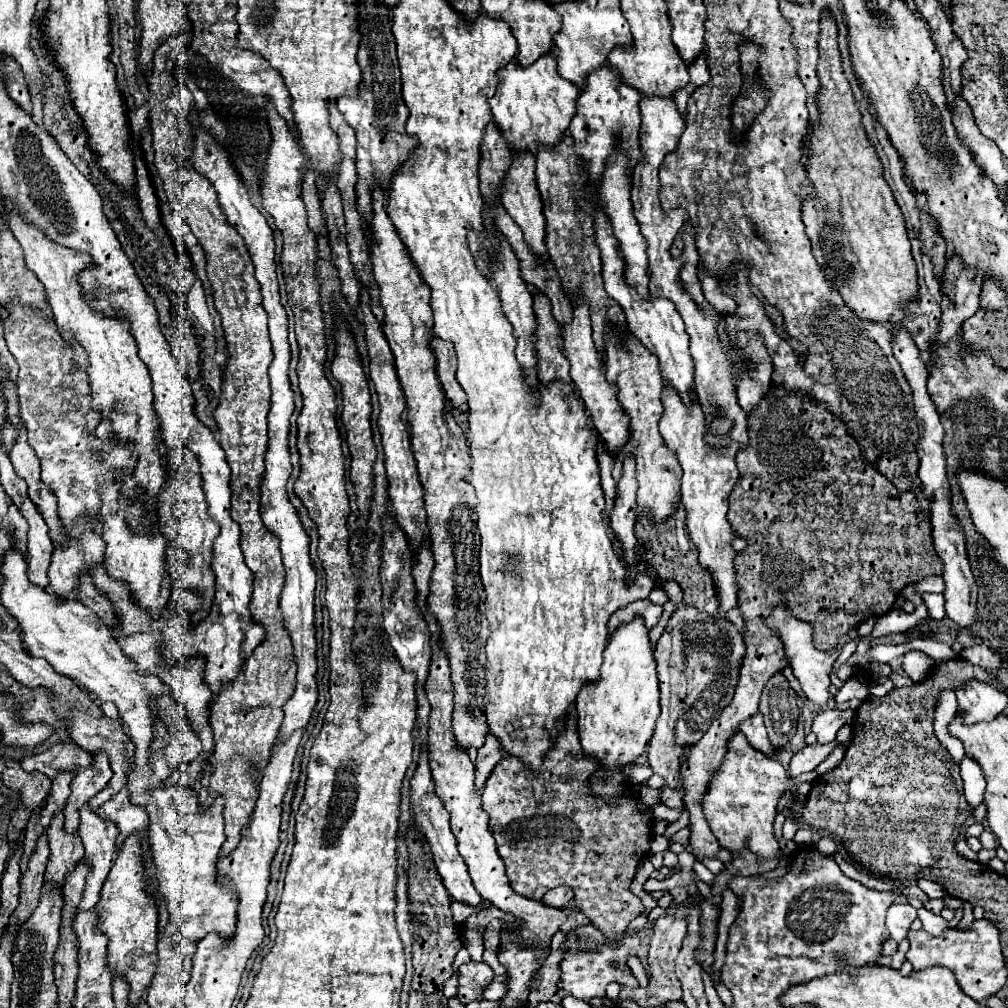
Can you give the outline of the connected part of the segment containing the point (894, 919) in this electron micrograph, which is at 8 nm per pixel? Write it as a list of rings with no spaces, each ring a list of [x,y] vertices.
[[[892,904],[888,908],[886,926],[890,930],[890,936],[896,942],[902,942],[910,930],[910,924],[916,920],[916,908],[910,904]]]

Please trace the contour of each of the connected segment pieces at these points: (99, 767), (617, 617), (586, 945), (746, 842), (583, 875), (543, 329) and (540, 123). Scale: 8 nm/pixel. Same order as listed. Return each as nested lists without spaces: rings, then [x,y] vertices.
[[[98,754],[92,760],[94,760],[94,764],[90,768],[86,768],[86,772],[78,772],[78,776],[74,776],[74,780],[72,780],[72,794],[64,808],[64,816],[66,816],[64,830],[68,834],[74,834],[80,826],[80,808],[92,796],[96,796],[112,778],[112,770],[106,760],[106,754]]]
[[[650,600],[630,602],[626,608],[620,608],[618,612],[614,612],[614,614],[610,616],[608,632],[610,632],[610,636],[612,636],[614,630],[616,630],[620,624],[630,622],[630,620],[634,620],[634,618],[642,618],[644,624],[646,624],[646,628],[652,628],[652,626],[656,626],[660,614],[662,614],[662,606],[656,606],[656,604],[652,604]]]
[[[574,930],[566,932],[566,940],[564,940],[564,958],[560,960],[560,980],[558,980],[558,996],[566,998],[578,998],[584,1002],[590,1002],[592,998],[604,998],[606,996],[606,986],[610,982],[618,982],[622,986],[638,986],[638,980],[634,978],[632,970],[628,968],[628,958],[632,954],[638,952],[638,948],[642,946],[642,934],[624,934],[618,942],[614,944],[606,944],[606,938],[596,944],[594,940],[580,940]]]
[[[742,732],[734,734],[724,764],[710,780],[708,792],[702,800],[704,816],[714,836],[720,840],[720,846],[734,856],[740,856],[742,850],[750,850],[758,856],[758,862],[776,860],[780,844],[774,836],[774,818],[778,814],[778,802],[790,786],[792,780],[780,762],[750,746]]]
[[[570,712],[566,718],[566,732],[558,736],[554,748],[546,752],[542,768],[530,772],[516,756],[504,756],[492,770],[484,790],[482,790],[482,808],[490,816],[488,826],[496,838],[496,846],[506,864],[506,874],[514,884],[514,890],[526,898],[542,900],[542,896],[556,886],[570,886],[576,890],[576,906],[584,916],[598,926],[604,936],[622,936],[628,924],[644,910],[640,898],[630,894],[630,882],[636,874],[636,866],[650,854],[652,838],[652,810],[644,806],[638,798],[638,792],[626,790],[616,806],[606,804],[602,798],[596,798],[588,790],[588,778],[596,772],[594,760],[582,756],[576,730],[576,712]]]
[[[534,294],[534,312],[538,318],[536,326],[536,350],[540,356],[540,370],[538,378],[542,384],[550,384],[560,380],[564,384],[572,384],[570,378],[570,362],[562,352],[562,336],[558,322],[550,314],[550,300],[542,294]]]
[[[546,52],[530,66],[520,66],[516,60],[502,66],[498,70],[498,90],[490,98],[490,106],[508,146],[516,152],[536,152],[538,144],[556,144],[568,130],[576,98],[578,86],[558,76],[558,58],[554,52]]]

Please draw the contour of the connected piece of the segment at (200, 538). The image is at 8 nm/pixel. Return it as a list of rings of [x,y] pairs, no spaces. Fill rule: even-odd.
[[[184,452],[186,456],[186,470],[184,470],[184,484],[190,486],[190,514],[176,514],[172,522],[166,522],[166,536],[172,546],[184,550],[188,554],[188,566],[170,566],[170,576],[172,576],[172,596],[170,604],[178,604],[178,596],[174,594],[178,588],[200,588],[206,596],[206,604],[210,604],[210,590],[214,590],[214,572],[212,572],[212,550],[214,550],[214,538],[218,536],[218,526],[214,526],[214,520],[210,520],[206,512],[206,502],[202,494],[202,484],[200,484],[200,464],[198,458],[192,452]]]

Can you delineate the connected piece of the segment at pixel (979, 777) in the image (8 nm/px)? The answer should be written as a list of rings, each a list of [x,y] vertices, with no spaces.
[[[968,754],[960,762],[960,772],[964,780],[964,796],[970,802],[970,806],[978,806],[984,798],[984,788],[986,788],[986,778],[978,762],[974,762]]]

